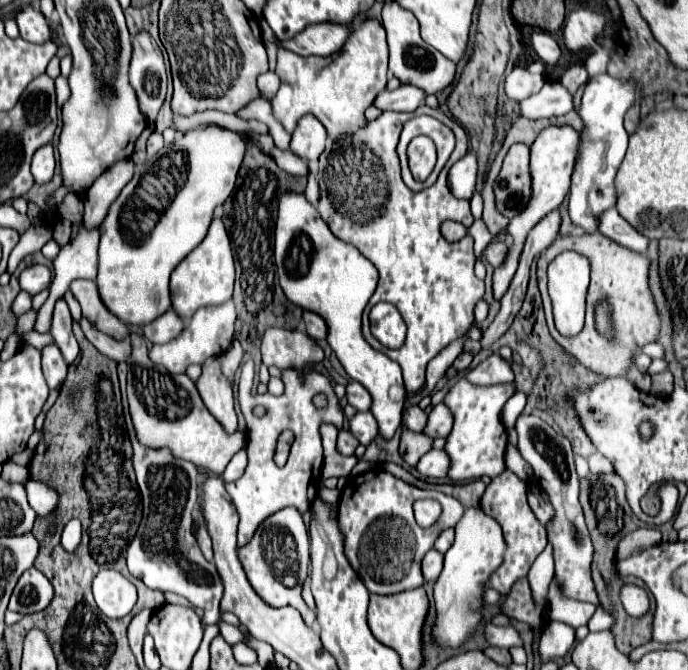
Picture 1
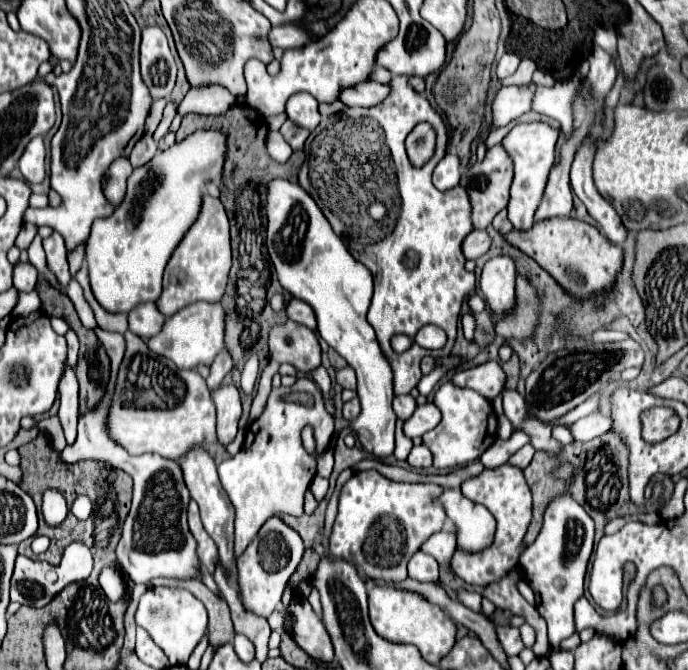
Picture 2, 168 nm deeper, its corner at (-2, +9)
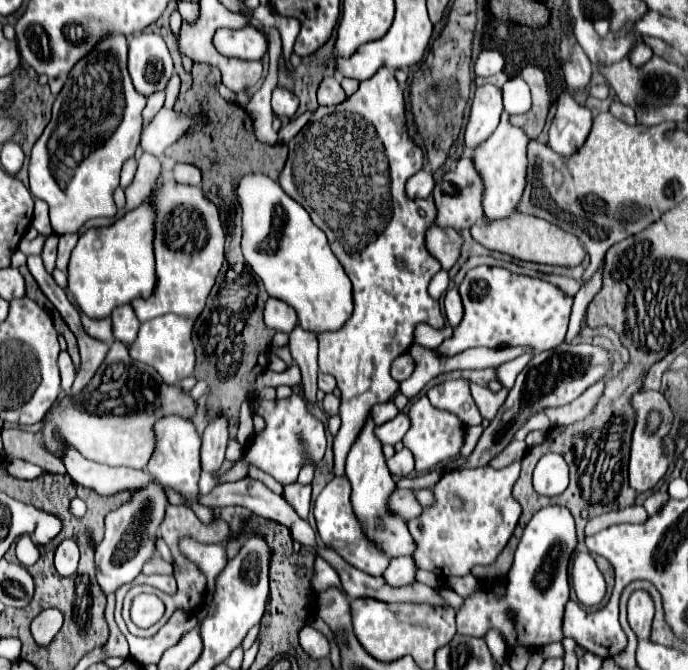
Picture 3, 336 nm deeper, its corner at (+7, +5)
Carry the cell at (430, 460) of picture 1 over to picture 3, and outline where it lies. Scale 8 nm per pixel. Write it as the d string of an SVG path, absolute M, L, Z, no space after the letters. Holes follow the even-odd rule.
M401 448L399 452L395 452L395 456L391 456L387 460L387 468L395 476L411 474L413 472L413 454L407 452L407 448Z

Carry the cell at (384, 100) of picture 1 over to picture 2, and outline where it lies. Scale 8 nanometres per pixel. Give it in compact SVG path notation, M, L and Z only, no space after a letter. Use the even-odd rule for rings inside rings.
M368 80L364 84L358 84L354 88L342 90L340 92L340 100L346 106L374 106L380 104L386 96L390 94L390 86L388 84L380 84L374 80Z

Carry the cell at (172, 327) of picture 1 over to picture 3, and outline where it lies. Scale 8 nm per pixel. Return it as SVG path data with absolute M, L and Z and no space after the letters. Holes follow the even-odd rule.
M131 304L117 306L111 312L111 320L113 320L113 336L115 336L115 340L121 340L123 344L131 344L137 338L139 320L133 314Z

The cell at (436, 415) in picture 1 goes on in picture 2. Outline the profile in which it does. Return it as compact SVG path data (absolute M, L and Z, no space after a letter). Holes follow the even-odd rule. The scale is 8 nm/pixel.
M434 402L418 406L414 416L404 422L404 434L410 438L422 438L426 432L438 426L438 420L442 420L442 414Z

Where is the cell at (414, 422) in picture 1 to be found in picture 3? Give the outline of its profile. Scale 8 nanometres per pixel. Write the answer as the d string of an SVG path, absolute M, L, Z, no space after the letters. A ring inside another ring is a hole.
M389 400L389 402L383 402L383 404L375 404L375 406L371 408L371 420L373 420L377 426L393 420L397 414L399 414L399 410L395 408L395 404L393 404L391 400Z

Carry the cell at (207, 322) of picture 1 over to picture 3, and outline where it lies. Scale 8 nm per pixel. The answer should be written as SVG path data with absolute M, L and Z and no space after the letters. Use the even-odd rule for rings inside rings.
M165 314L149 322L143 322L139 328L137 340L129 346L129 356L133 356L133 360L137 362L143 362L155 368L161 380L165 380L165 384L177 384L183 378L191 376L195 368L195 350L191 342L191 330L193 330L193 320L179 318L175 314Z

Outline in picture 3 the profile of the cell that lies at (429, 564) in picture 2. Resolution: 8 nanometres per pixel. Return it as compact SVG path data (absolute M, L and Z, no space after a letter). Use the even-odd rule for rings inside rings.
M409 556L391 558L387 570L383 572L383 580L389 586L407 586L415 582L415 562Z

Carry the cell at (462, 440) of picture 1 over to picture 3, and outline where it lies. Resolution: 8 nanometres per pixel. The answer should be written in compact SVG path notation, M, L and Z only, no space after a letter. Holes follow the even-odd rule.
M421 396L419 400L415 400L411 404L407 416L409 416L411 428L403 436L403 446L413 452L415 470L417 472L427 472L435 464L439 464L441 460L449 460L449 458L457 458L459 456L459 446L463 444L465 426L463 426L463 422L457 416L453 416L451 412L443 412L443 410L433 408L425 396Z

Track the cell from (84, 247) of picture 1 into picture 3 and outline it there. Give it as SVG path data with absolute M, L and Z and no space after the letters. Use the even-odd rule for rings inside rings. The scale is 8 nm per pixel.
M121 34L109 36L109 38L103 40L89 56L85 56L81 62L77 62L75 68L71 70L71 74L69 74L69 78L67 78L67 84L63 86L63 90L59 92L59 96L57 96L57 100L55 100L55 104L53 104L53 118L51 118L51 122L47 124L45 132L41 134L41 138L35 142L35 146L33 146L33 150L31 150L31 158L29 158L31 194L33 194L35 198L45 200L45 202L49 204L51 226L53 226L53 230L55 230L59 236L61 236L61 234L67 234L67 232L77 232L77 230L79 230L87 220L91 220L91 218L101 218L101 216L113 218L113 216L115 216L117 208L115 208L115 202L113 202L113 192L115 192L115 188L119 186L119 172L121 172L123 162L129 160L129 158L133 158L133 156L135 156L135 150L137 150L137 146L139 146L139 134L141 134L141 126L143 126L143 116L141 116L143 108L145 108L145 96L141 96L141 94L133 88L131 78L129 78L129 74L127 74L127 40L125 40L125 36L121 36Z

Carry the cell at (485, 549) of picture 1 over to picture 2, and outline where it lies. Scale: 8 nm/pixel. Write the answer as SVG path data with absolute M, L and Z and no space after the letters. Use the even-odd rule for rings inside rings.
M444 490L438 500L446 508L446 514L456 528L458 550L482 552L482 548L488 548L488 544L494 542L496 520L486 506L474 504L462 496L460 490Z

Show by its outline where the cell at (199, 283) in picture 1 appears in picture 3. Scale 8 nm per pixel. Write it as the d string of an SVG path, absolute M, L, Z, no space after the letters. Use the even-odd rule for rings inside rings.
M163 180L151 194L151 204L155 210L153 248L157 262L157 284L147 300L137 298L131 306L139 322L147 322L163 314L197 318L205 308L207 296L223 264L225 228L219 218L219 210L201 192L201 188L177 184L175 180Z

